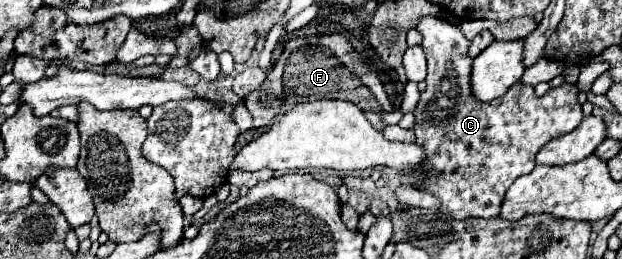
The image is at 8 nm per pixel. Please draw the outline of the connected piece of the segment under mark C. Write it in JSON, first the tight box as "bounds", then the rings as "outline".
{"bounds":[413,17,583,219],"outline":[[[421,17],[415,29],[417,29],[417,31],[421,33],[421,37],[423,37],[421,47],[423,47],[423,51],[425,51],[425,57],[427,57],[427,67],[429,67],[429,71],[427,71],[427,79],[425,79],[427,89],[421,93],[421,99],[419,99],[419,103],[417,103],[415,111],[413,111],[413,115],[415,115],[415,125],[413,125],[413,131],[415,131],[415,137],[417,137],[417,139],[415,139],[415,143],[417,143],[419,147],[423,147],[423,149],[425,149],[425,153],[427,153],[427,165],[431,165],[431,181],[427,181],[427,189],[421,189],[421,191],[427,191],[427,193],[431,193],[431,195],[439,197],[439,199],[441,199],[439,211],[441,211],[443,215],[453,217],[453,219],[469,219],[469,217],[497,217],[497,215],[499,215],[499,205],[501,205],[501,201],[503,201],[503,197],[505,197],[505,191],[513,185],[513,181],[515,181],[517,177],[527,175],[527,173],[531,173],[531,171],[533,171],[533,167],[535,167],[535,153],[537,153],[537,151],[539,151],[539,149],[541,149],[547,141],[551,141],[551,139],[555,139],[555,137],[559,137],[559,135],[565,135],[565,133],[573,131],[573,129],[581,123],[583,113],[581,113],[581,105],[579,105],[579,101],[577,101],[579,89],[577,89],[577,85],[565,83],[565,85],[561,85],[561,87],[549,89],[543,97],[535,97],[533,87],[523,85],[523,83],[515,83],[515,85],[509,89],[509,93],[505,93],[503,97],[493,99],[493,101],[489,101],[489,103],[481,103],[481,101],[477,101],[477,99],[471,95],[471,89],[469,89],[469,75],[471,75],[471,63],[473,63],[473,59],[467,55],[469,39],[463,35],[463,31],[459,29],[459,25],[453,25],[453,23],[445,21],[445,19],[439,19],[439,17]]]}

